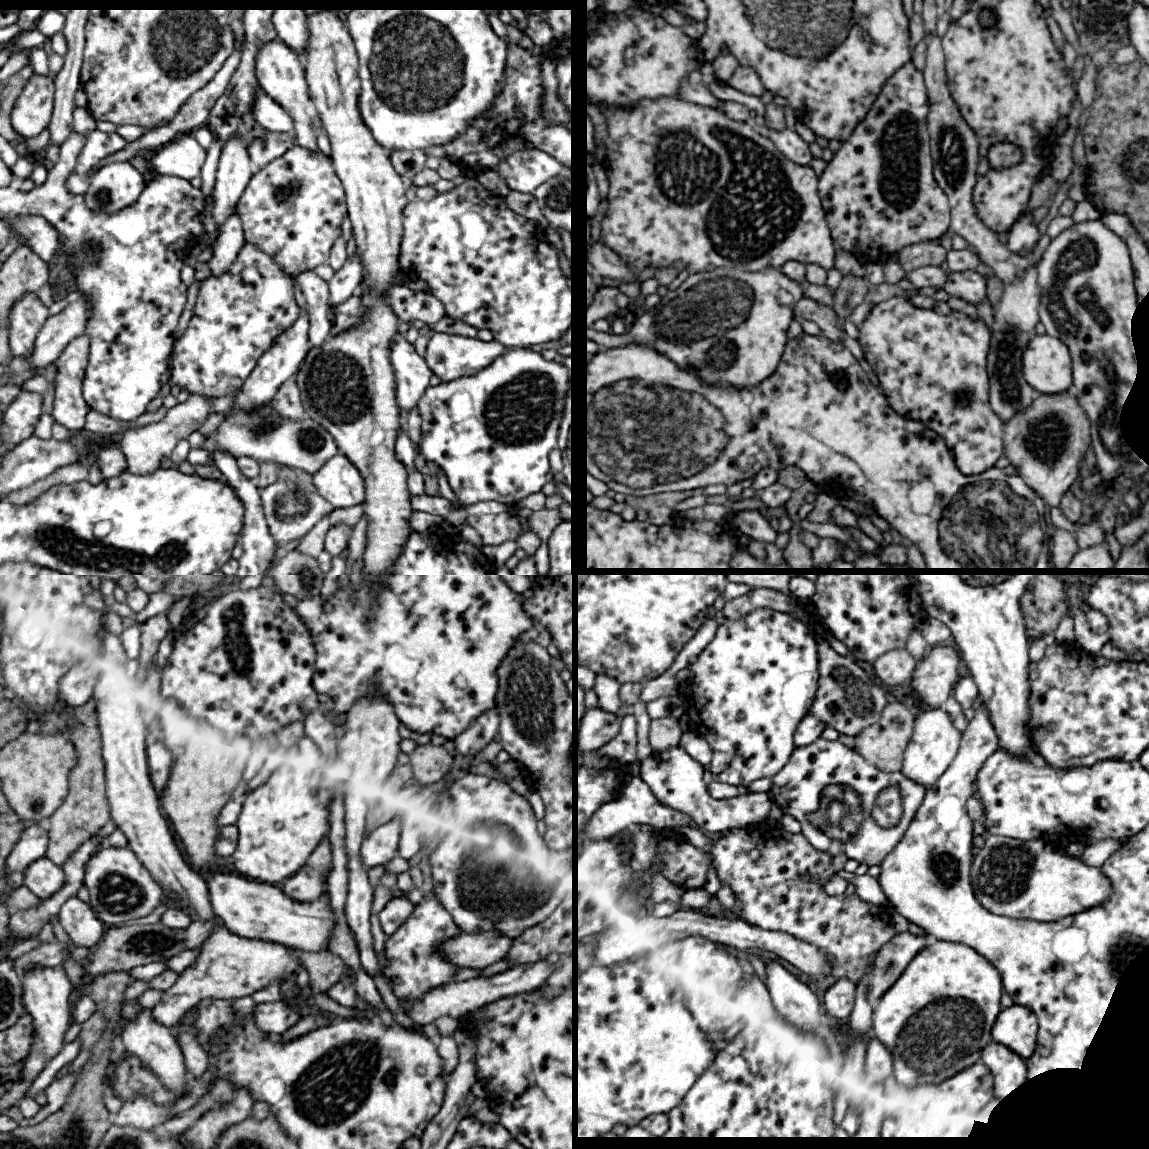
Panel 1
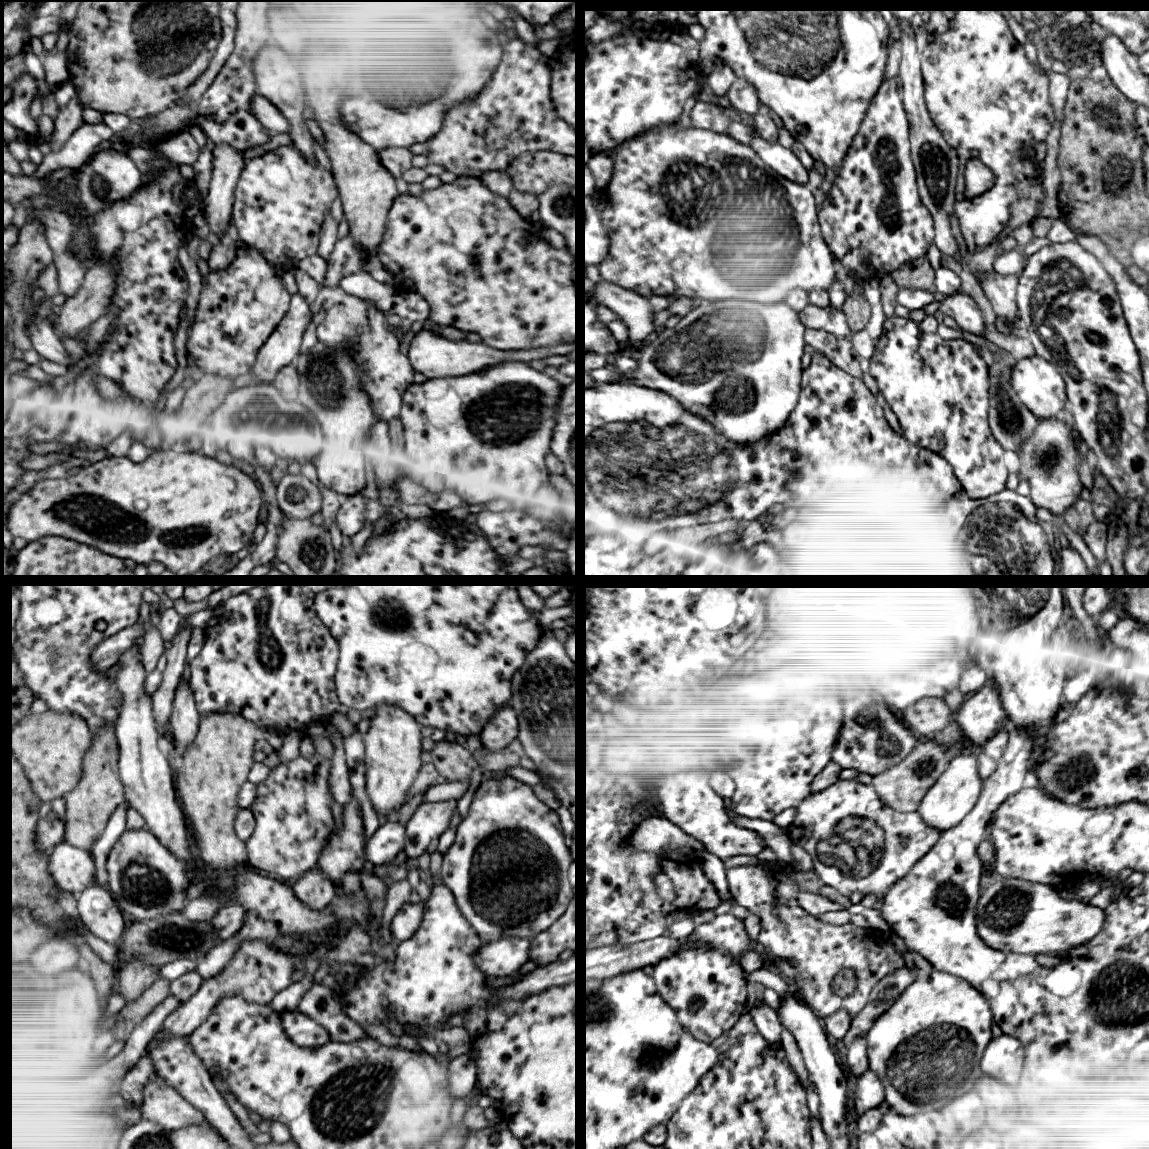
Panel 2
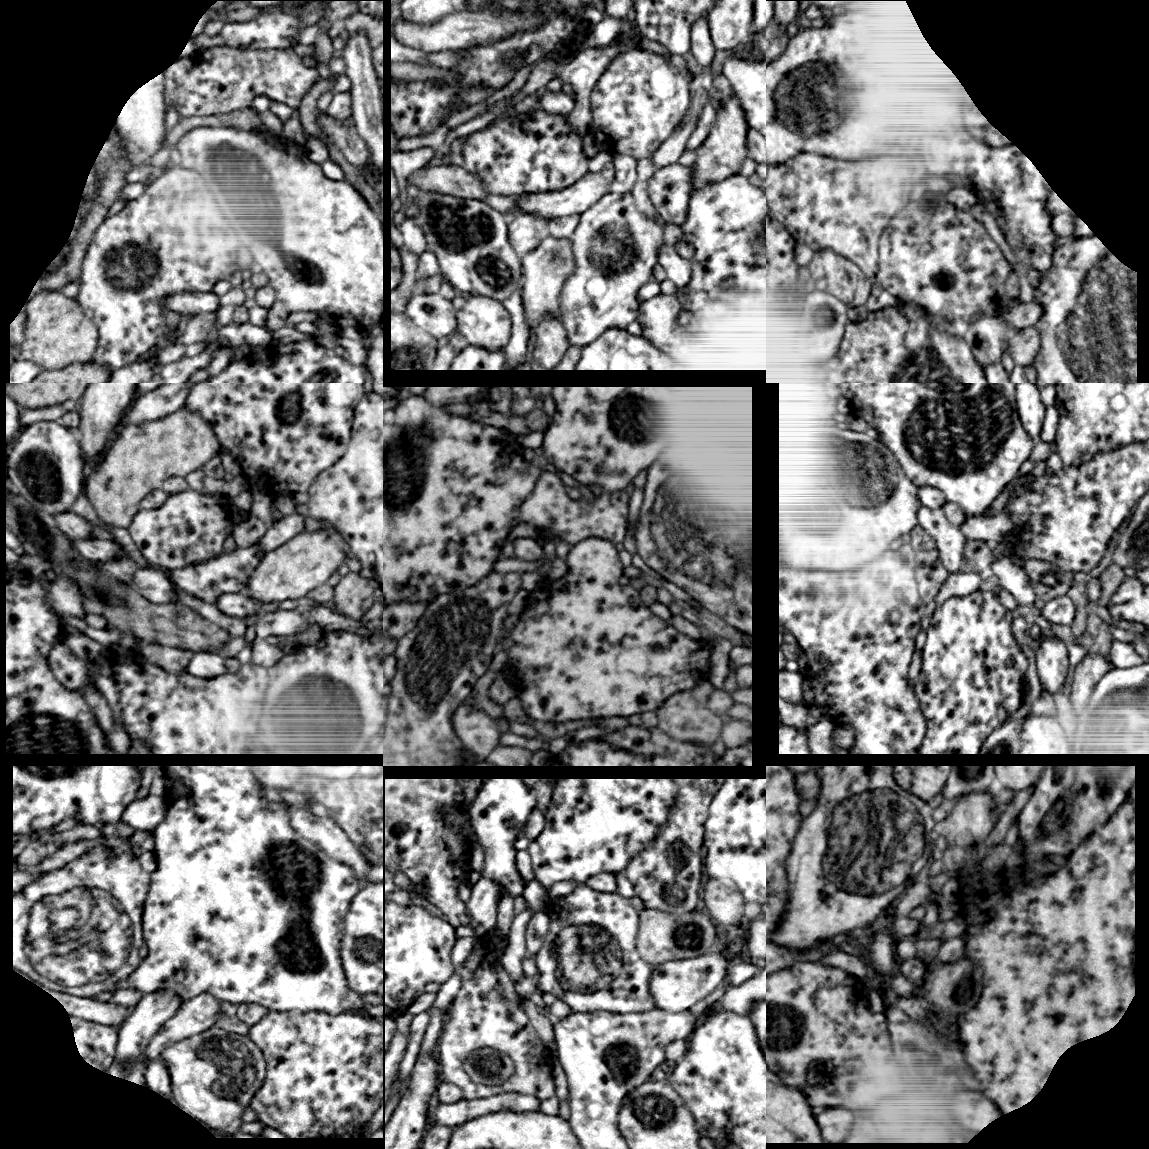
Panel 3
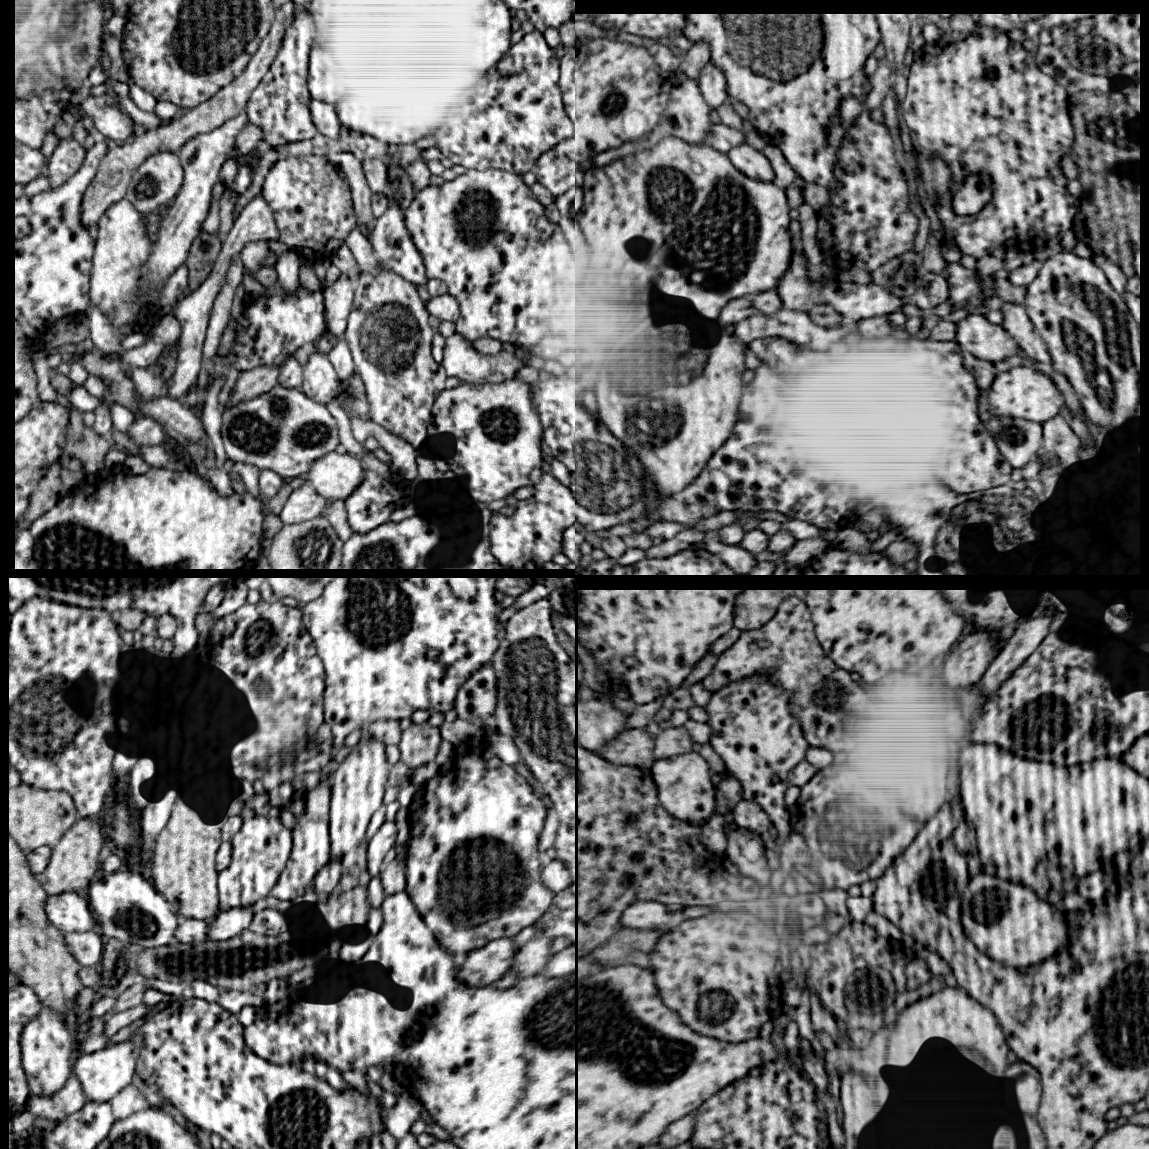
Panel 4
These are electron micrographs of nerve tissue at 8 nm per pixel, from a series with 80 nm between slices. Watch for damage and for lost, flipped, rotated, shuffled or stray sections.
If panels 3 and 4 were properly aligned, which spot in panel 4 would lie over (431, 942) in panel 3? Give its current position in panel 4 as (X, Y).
(743, 931)

